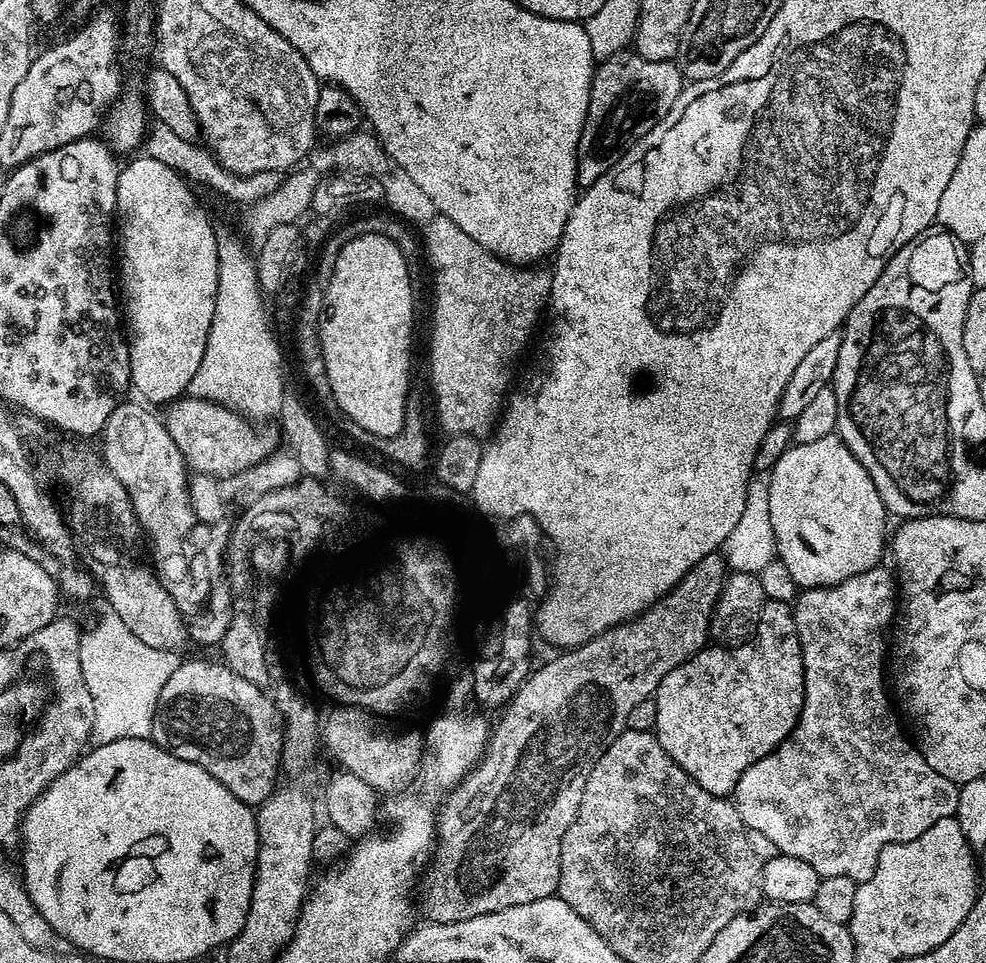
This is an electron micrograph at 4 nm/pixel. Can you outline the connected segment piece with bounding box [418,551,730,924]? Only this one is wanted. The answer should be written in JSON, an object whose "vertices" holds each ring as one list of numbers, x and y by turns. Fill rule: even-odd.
{"vertices":[[719,551,706,554,702,562,698,562,690,571,680,579,680,583,660,597,656,603,645,608,639,616,633,616,631,620,624,620,618,626,598,634,592,640,584,644,579,644,576,648,561,651,560,656,553,660,548,660,520,689,516,692,516,697,511,697,507,703,508,709,504,712,504,717,491,729,488,743,484,746,484,754,481,756,475,768,469,770,462,783,447,793,444,805,439,805,436,814,436,838,434,847,430,852,430,859,423,869,418,880,418,890,420,886,420,912,424,915,425,921,434,924,449,924,450,922,462,922,466,918,478,918,484,914,494,914,498,910,506,910,510,906,522,906,526,902,534,902,538,898,557,895,560,887,560,859,562,858,562,838,566,830,570,830,570,822,578,814,578,806,582,802,582,790,586,790,586,778,594,766,594,762,603,754,610,742,618,738,628,728,630,710,638,706,638,702,651,700,655,697,656,688,678,666,682,666,691,656,696,655,701,648,709,643,708,632,713,631,712,618,716,614,716,603,720,600,720,595,724,589,724,581,728,579,730,569,727,560]]}

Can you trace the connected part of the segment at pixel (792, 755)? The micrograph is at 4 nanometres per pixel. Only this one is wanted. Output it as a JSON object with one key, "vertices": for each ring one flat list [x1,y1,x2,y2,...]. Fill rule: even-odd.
{"vertices":[[877,566,854,578,846,578,846,582,838,582,829,588,805,588,796,596,794,611,804,654,804,711,796,729,773,752,758,758,758,762,749,766,736,783,734,803,744,827,749,832,766,834,766,838,774,842,777,853,802,858,802,862,810,862,810,866,814,866,814,870,821,878,845,876,857,882,868,880,870,874,874,874,878,854,883,848,891,844,910,842,918,838,918,834,926,834,926,830,930,830,934,822,953,819,959,804,960,788,950,778,942,778,942,774,938,774,938,770,932,770,930,762,922,758,919,747,910,739,909,733,908,736,904,733,904,728,900,725,895,710,892,709,893,701,890,699,889,685,888,688,884,685,884,655,887,652,889,655,890,652,888,627,891,624,893,627,894,617,898,612,898,580,891,571,889,572,884,566]]}

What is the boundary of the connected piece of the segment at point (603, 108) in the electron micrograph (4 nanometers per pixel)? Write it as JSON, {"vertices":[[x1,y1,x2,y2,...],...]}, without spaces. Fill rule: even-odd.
{"vertices":[[628,50,615,52,595,65,590,106,580,139,580,154,576,158,576,183,581,189,598,182,602,174,620,161,620,136,627,142,639,140,674,106,686,83,683,71,674,65,672,60,654,62]]}

